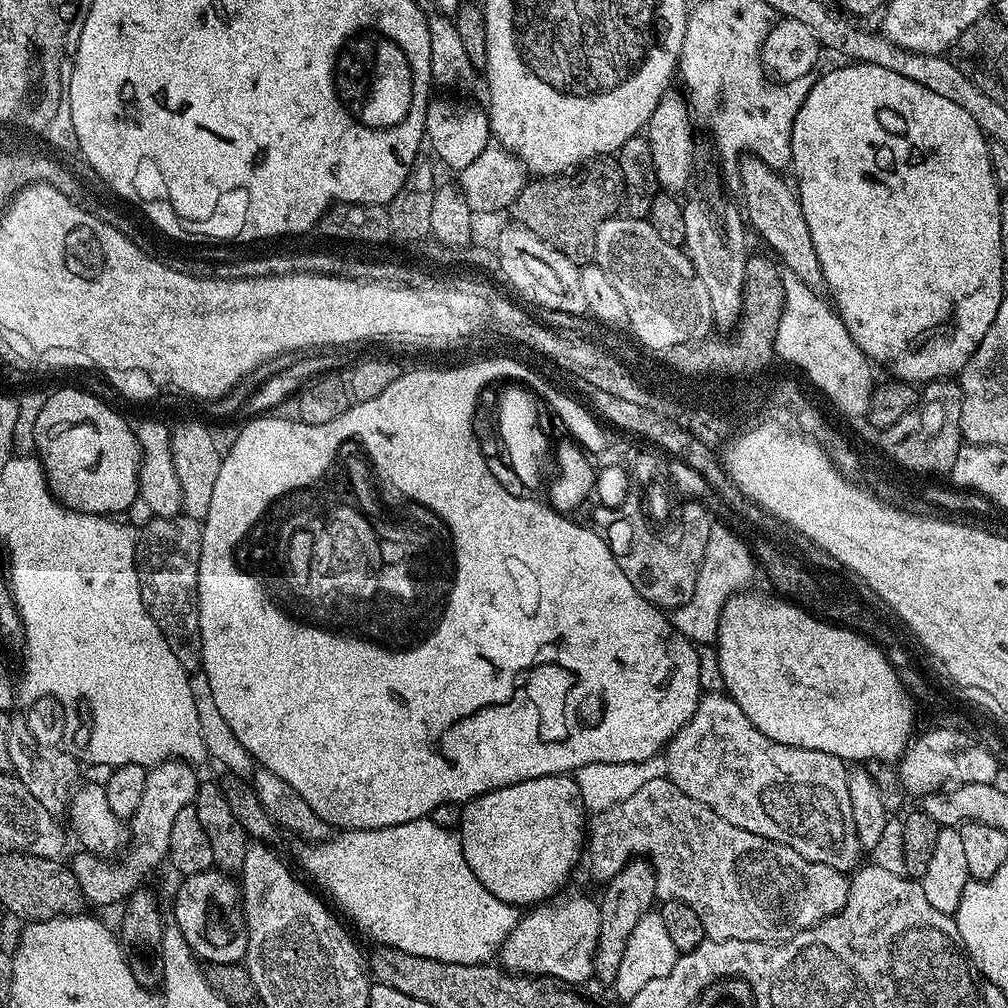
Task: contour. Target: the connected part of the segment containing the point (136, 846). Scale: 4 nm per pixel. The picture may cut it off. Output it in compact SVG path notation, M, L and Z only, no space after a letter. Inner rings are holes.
M178 759L165 760L162 764L148 768L146 788L142 790L142 800L138 802L136 815L130 820L130 844L132 853L125 864L111 868L107 859L87 850L80 850L76 861L71 861L72 873L78 878L85 901L92 904L112 904L115 900L123 901L133 891L134 883L143 868L152 868L159 860L163 861L170 846L170 829L174 826L174 817L196 799L198 779L197 769L193 765ZM132 824L132 828L131 828Z

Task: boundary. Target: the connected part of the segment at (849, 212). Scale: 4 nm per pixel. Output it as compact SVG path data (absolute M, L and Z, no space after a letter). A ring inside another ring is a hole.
M848 62L843 66L845 68L832 68L825 76L817 75L813 79L810 94L806 94L792 127L790 168L796 171L794 188L806 218L806 226L810 226L810 238L822 266L824 284L832 291L831 303L839 312L850 338L854 338L873 365L881 364L889 372L889 377L901 382L931 382L955 377L974 354L978 342L986 338L986 330L990 330L990 322L994 322L994 314L998 314L998 306L1006 299L1006 257L1002 254L1000 217L1002 190L994 178L988 140L974 118L962 110L962 106L934 94L934 90L926 86L918 86L918 82L910 82L910 78L903 74L894 74L894 70L863 62Z

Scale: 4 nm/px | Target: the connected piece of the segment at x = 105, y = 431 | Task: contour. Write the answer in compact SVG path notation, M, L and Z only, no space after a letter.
M60 388L57 392L49 391L46 395L45 402L48 403L48 408L44 408L44 412L40 412L36 424L36 431L34 431L34 442L36 443L35 451L42 457L44 476L48 480L48 487L51 488L52 495L55 496L61 504L64 504L67 508L73 508L76 512L116 514L116 511L126 511L132 503L135 505L140 495L140 483L138 482L138 474L140 473L140 447L136 441L133 425L131 423L127 424L110 405L103 404L94 393L83 392L80 388Z

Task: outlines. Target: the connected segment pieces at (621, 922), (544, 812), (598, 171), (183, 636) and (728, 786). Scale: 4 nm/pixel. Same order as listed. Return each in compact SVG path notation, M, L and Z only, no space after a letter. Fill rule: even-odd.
M633 858L626 866L622 866L622 870L618 870L618 874L614 874L614 878L607 880L603 888L604 893L598 896L600 925L592 971L597 981L600 979L612 982L618 974L618 966L622 966L622 953L626 950L626 941L634 931L634 926L638 926L638 921L647 912L653 911L652 900L657 899L656 875L647 860Z
M571 775L530 778L481 796L463 805L458 835L462 854L474 870L478 882L502 902L513 906L536 906L546 902L568 880L568 875L582 860L582 845L586 840L586 809L584 799Z
M612 154L593 156L559 176L529 179L512 203L510 215L515 223L538 234L542 242L550 242L566 258L584 262L593 255L598 226L621 211L623 198L624 179L619 159Z
M186 515L152 516L144 529L139 529L136 542L136 572L140 576L142 602L154 618L158 630L166 638L174 658L189 670L201 667L200 659L200 603L198 602L198 566L200 565L200 543L202 542L201 521Z
M717 690L717 692L710 693L709 696L708 693L701 695L698 706L690 720L682 725L676 731L675 736L668 741L666 759L668 761L667 777L674 782L674 786L678 786L678 790L682 790L682 794L690 794L690 798L694 798L698 802L702 802L702 806L714 810L714 814L718 814L718 818L726 818L726 822L734 822L734 826L742 826L762 838L770 838L780 844L790 846L794 850L798 850L798 854L802 854L802 858L806 858L815 864L825 864L845 874L851 873L857 867L858 861L856 859L862 855L862 849L854 830L854 814L850 814L849 771L846 769L845 761L825 752L786 746L766 738L766 734L759 732L750 722L750 718L746 718L746 714L742 714L742 710L723 691Z

